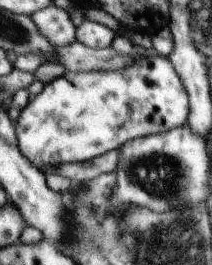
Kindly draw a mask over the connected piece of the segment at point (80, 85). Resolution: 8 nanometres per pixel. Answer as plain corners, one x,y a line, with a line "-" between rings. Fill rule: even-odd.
152,49
140,51
137,62
111,71
65,72
43,85
41,92
21,110
16,125
21,153
33,165
59,168
61,164
81,163
105,152
117,150
129,140
160,134
181,127
189,119
189,96
172,62

